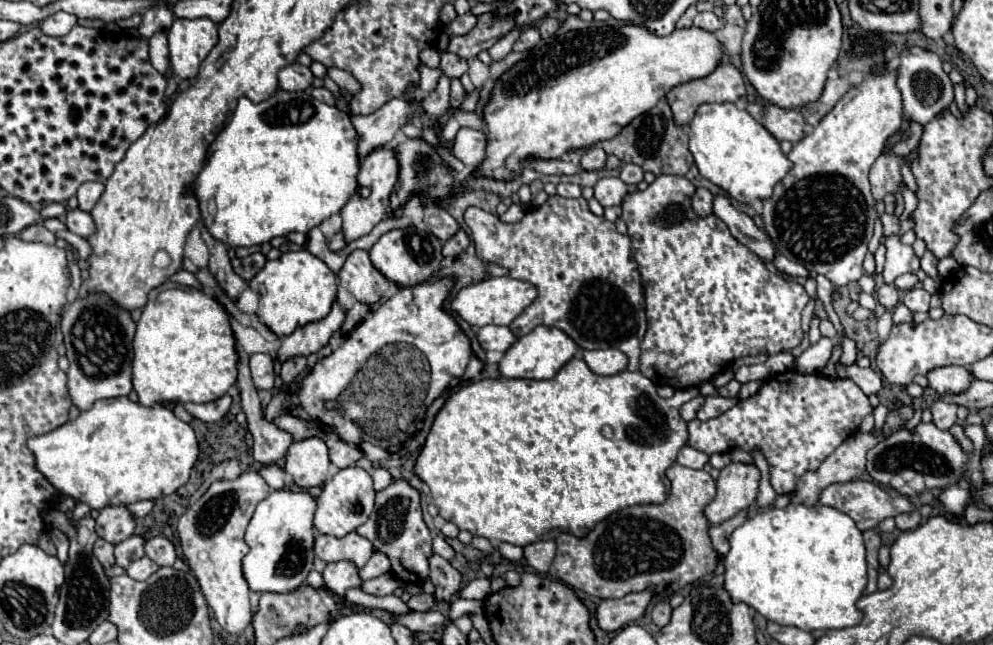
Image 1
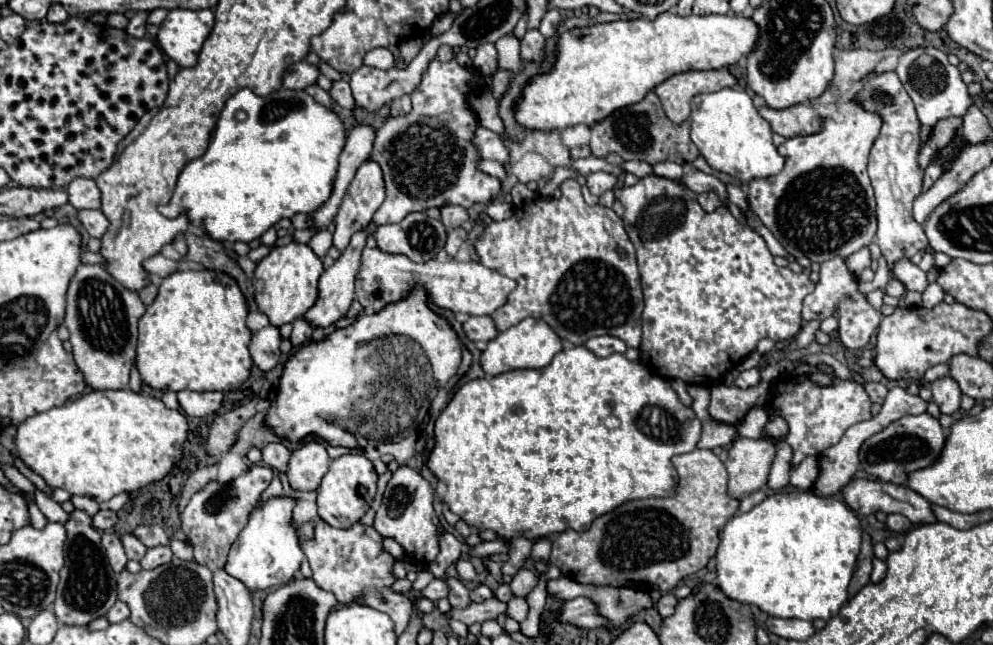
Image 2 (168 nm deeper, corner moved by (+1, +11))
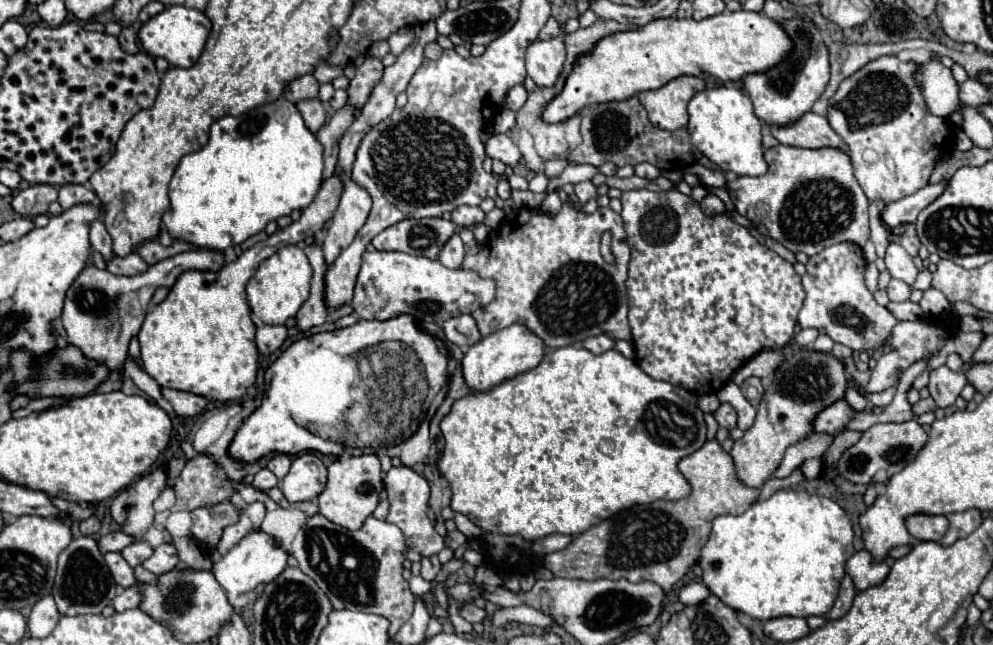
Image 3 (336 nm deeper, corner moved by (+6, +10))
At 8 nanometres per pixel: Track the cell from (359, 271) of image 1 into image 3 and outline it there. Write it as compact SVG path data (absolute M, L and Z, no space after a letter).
M365 252L363 266L357 276L353 310L363 320L389 320L409 314L415 322L445 322L449 318L471 314L487 306L495 296L495 282L483 280L471 270L451 270L439 260L411 256L405 252Z

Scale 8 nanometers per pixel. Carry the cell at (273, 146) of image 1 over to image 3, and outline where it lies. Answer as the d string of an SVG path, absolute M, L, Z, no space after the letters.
M279 98L279 100L271 102L271 104L257 106L257 108L249 110L249 112L245 112L245 114L241 114L241 116L223 116L223 118L219 118L219 120L215 120L215 122L211 124L209 142L207 142L201 150L183 156L181 162L179 162L179 166L175 168L175 174L173 174L171 184L169 184L171 210L165 214L165 226L167 226L167 230L169 230L169 234L171 234L173 240L183 240L183 242L189 242L189 244L193 244L193 246L197 246L197 248L207 248L207 250L225 250L225 248L229 248L229 246L235 246L235 244L245 242L247 238L251 238L253 234L257 234L257 232L261 232L261 230L265 230L265 226L267 226L271 220L277 220L277 218L281 218L281 216L289 216L293 210L303 210L303 208L307 208L307 206L313 202L315 194L319 192L319 186L321 186L321 172L323 172L323 148L321 148L321 144L317 142L315 134L307 130L305 122L303 122L303 118L301 118L301 114L299 114L299 110L297 110L297 106L291 104L289 100Z

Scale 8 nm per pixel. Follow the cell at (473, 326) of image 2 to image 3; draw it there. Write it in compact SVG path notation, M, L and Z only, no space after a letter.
M469 314L447 320L443 324L443 332L445 332L445 338L457 346L473 346L475 342L481 340L477 324Z

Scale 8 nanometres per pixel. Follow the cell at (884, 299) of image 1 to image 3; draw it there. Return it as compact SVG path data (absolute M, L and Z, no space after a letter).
M891 280L889 286L887 286L887 292L889 292L889 300L891 302L905 302L909 300L909 294L911 294L911 286L901 282L901 280Z

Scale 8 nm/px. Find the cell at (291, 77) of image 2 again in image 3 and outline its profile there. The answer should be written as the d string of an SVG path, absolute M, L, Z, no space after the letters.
M307 74L307 76L301 76L297 80L293 80L287 88L285 88L285 98L293 104L305 100L305 98L317 98L317 92L319 92L319 82Z

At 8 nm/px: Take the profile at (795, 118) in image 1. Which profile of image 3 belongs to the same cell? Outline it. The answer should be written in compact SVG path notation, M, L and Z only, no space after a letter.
M807 112L803 118L799 118L795 124L789 126L773 126L771 134L787 146L799 146L799 148L839 148L847 152L847 146L843 138L829 126L825 116Z

